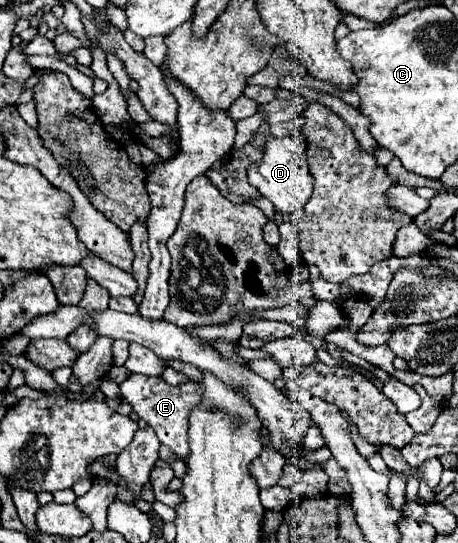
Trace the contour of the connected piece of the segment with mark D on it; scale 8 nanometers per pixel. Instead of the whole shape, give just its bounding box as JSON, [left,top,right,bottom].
[247,135,313,215]

